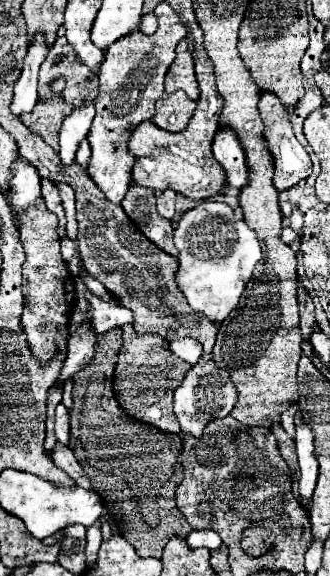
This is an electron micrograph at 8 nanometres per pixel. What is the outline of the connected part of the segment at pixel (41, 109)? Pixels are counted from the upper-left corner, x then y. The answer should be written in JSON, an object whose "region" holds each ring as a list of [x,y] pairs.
{"region":[[[57,78],[51,82],[51,92],[53,98],[49,100],[39,100],[35,110],[27,112],[21,116],[23,124],[33,130],[35,134],[39,134],[55,152],[59,150],[59,144],[57,144],[57,134],[59,134],[59,126],[63,124],[65,116],[71,114],[73,106],[65,104],[63,98],[61,98],[61,92],[65,90],[65,78]]]}

